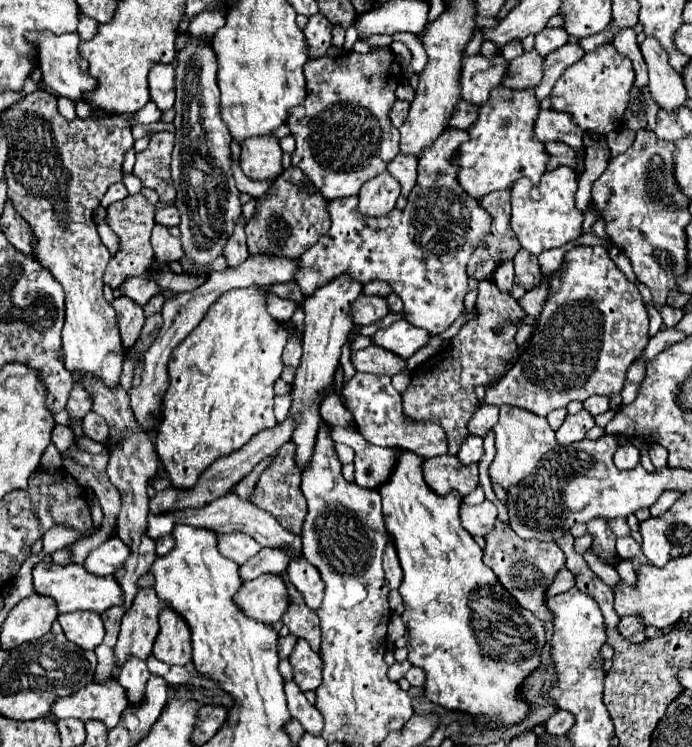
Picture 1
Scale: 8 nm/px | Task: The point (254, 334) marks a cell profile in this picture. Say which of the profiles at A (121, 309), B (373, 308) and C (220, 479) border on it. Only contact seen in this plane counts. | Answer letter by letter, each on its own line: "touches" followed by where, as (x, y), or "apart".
A: apart
B: apart
C: touches (222, 457)

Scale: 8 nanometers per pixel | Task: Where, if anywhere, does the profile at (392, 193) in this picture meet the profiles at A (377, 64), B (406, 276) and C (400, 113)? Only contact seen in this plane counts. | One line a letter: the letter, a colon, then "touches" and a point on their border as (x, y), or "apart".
A: touches (370, 179)
B: touches (368, 215)
C: apart

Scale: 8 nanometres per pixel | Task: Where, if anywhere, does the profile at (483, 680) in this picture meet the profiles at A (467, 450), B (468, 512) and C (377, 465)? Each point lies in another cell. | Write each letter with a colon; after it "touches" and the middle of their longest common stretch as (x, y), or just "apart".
A: apart
B: touches (460, 521)
C: touches (393, 470)

